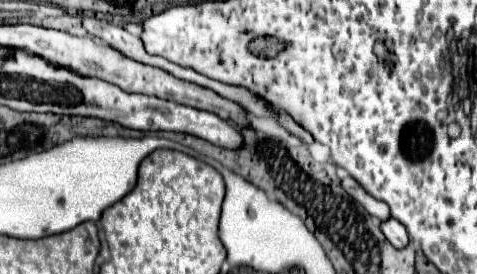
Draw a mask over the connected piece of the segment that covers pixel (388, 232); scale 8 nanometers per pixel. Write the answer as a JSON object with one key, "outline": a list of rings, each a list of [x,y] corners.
{"outline":[[[391,218],[391,220],[387,220],[387,222],[381,224],[381,230],[383,230],[383,234],[387,236],[387,240],[395,248],[405,248],[409,244],[409,234],[407,234],[407,230],[405,230],[405,226],[401,222],[397,222],[397,220]]]}

